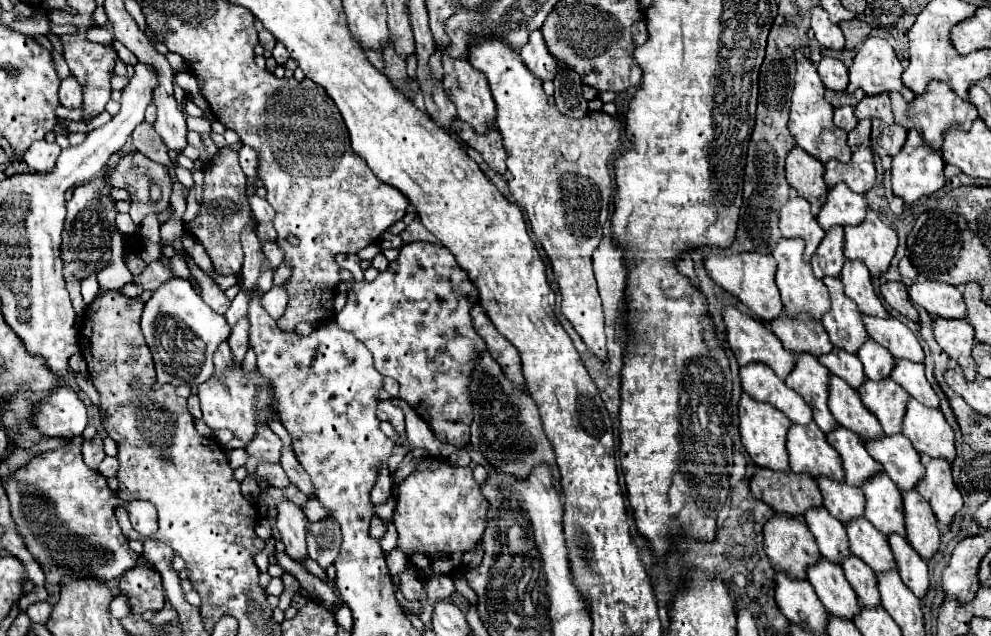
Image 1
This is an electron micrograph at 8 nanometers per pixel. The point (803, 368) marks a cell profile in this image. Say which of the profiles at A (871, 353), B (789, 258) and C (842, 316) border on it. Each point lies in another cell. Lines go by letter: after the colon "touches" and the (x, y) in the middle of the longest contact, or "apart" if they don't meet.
A: apart
B: apart
C: apart

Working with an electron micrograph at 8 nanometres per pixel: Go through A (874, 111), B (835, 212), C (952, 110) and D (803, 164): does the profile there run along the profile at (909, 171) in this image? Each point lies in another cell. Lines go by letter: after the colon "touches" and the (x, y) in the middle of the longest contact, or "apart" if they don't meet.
A: apart
B: apart
C: touches (923, 140)
D: apart

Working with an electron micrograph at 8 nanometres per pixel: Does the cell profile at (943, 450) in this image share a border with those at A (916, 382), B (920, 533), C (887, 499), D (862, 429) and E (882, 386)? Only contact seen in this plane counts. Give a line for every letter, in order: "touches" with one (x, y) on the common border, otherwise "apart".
A: touches (923, 404)
B: apart
C: apart
D: apart
E: touches (904, 415)

